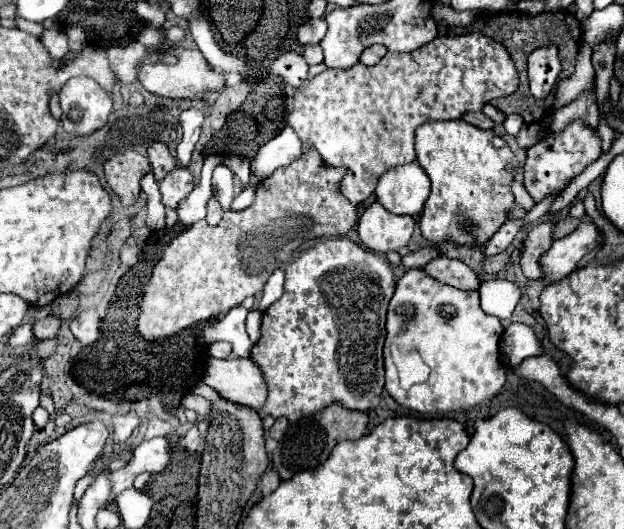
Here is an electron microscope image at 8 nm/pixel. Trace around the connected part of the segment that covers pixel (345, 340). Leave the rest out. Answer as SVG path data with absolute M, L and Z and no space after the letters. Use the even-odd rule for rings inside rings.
M338 236L338 238L328 238L324 242L318 242L318 246L308 248L306 252L302 252L302 256L298 260L294 260L290 266L286 266L286 282L284 282L284 294L280 296L280 300L276 300L262 318L262 336L260 340L254 344L252 352L250 352L250 360L260 368L266 384L268 384L268 398L266 398L266 406L262 406L258 410L260 418L272 416L272 418L286 418L288 422L298 422L300 418L306 416L314 416L316 412L322 412L322 408L330 406L330 404L342 404L342 408L350 408L350 410L360 410L360 412L370 412L380 404L380 396L384 390L384 356L382 356L382 348L384 348L384 338L386 338L386 308L388 302L394 294L394 272L392 266L382 258L376 256L374 252L368 252L366 248L362 248L360 244Z

